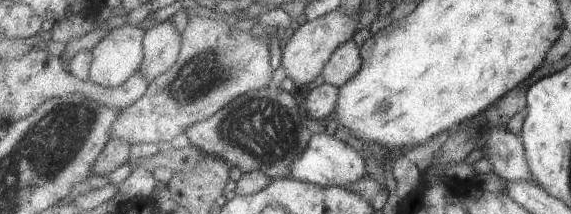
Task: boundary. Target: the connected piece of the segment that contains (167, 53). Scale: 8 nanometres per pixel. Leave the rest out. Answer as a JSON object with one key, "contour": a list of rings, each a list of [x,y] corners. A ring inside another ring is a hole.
{"contour":[[[166,20],[145,32],[145,58],[139,67],[150,83],[163,73],[170,71],[178,61],[183,42],[183,34]]]}

